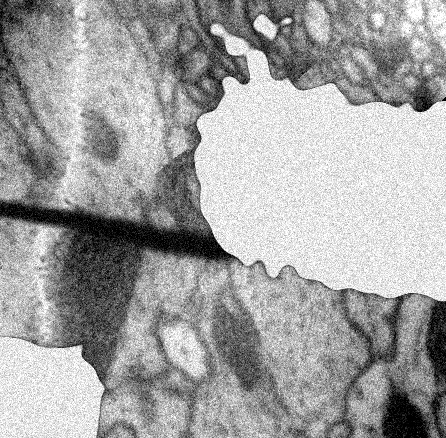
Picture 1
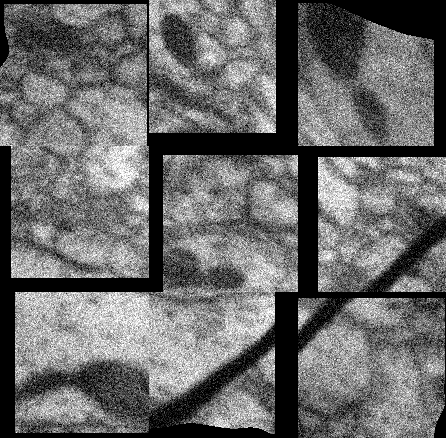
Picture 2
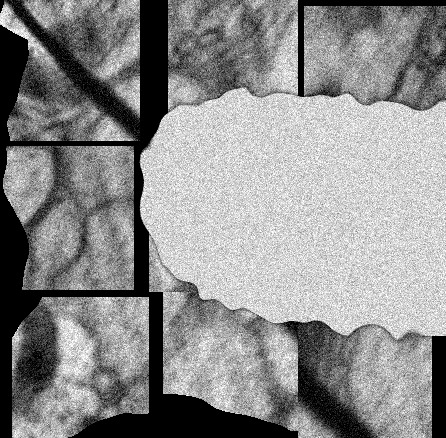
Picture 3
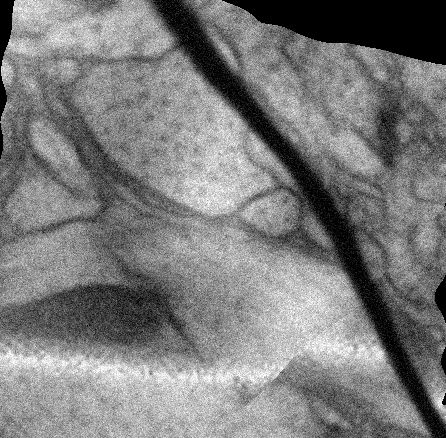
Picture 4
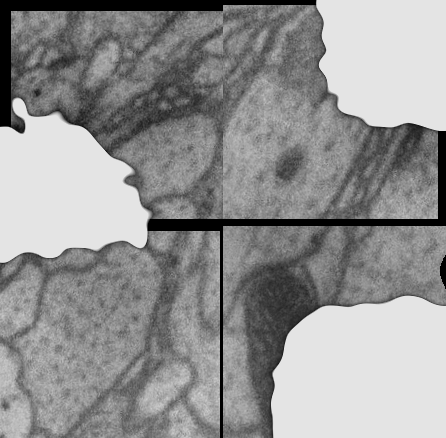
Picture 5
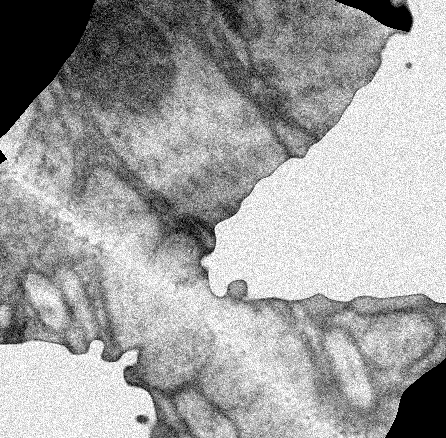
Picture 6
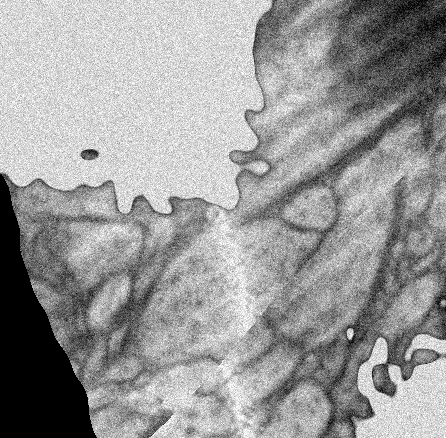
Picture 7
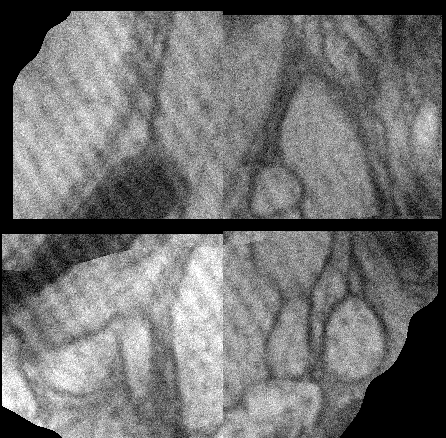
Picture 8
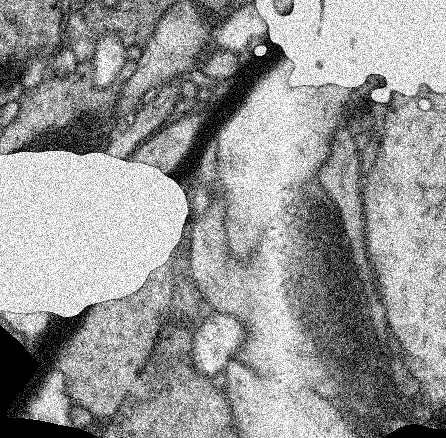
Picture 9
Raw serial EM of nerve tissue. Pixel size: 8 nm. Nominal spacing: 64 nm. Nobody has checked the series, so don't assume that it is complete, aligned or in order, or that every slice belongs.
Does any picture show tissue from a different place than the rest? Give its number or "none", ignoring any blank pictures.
2

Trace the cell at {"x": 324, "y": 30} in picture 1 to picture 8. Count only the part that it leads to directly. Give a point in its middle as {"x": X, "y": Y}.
{"x": 425, "y": 120}

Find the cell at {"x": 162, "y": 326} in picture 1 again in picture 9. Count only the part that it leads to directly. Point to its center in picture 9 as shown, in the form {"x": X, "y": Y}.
{"x": 218, "y": 336}

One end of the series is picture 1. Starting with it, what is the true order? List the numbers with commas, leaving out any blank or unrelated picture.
1, 3, 9, 5, 8, 6, 4, 7

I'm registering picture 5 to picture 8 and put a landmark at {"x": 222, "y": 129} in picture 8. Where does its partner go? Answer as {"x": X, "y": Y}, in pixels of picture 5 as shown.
{"x": 246, "y": 211}

